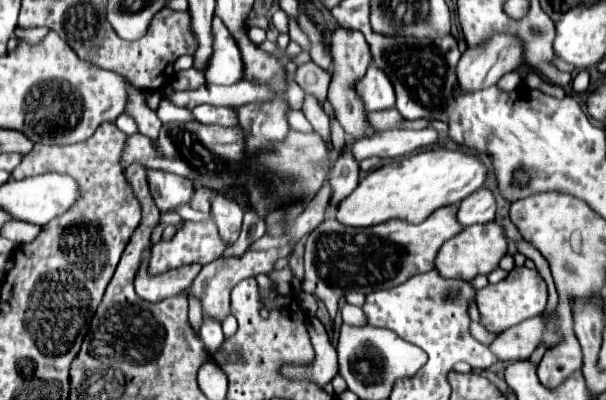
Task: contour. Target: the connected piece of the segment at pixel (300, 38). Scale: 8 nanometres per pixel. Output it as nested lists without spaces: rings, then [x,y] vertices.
[[[289,20],[289,36],[307,52],[309,50],[309,46],[311,46],[311,42],[309,42],[309,38],[307,38],[307,34],[299,28],[299,26],[295,26],[295,22],[293,20]]]

